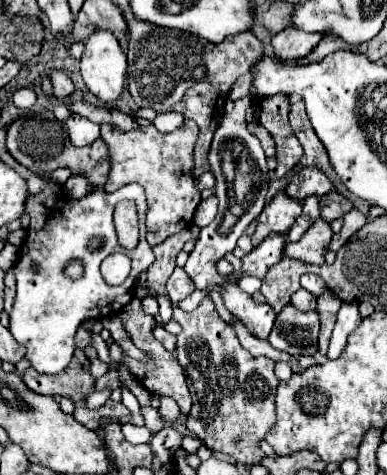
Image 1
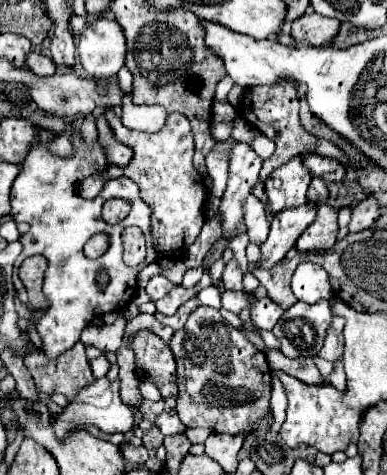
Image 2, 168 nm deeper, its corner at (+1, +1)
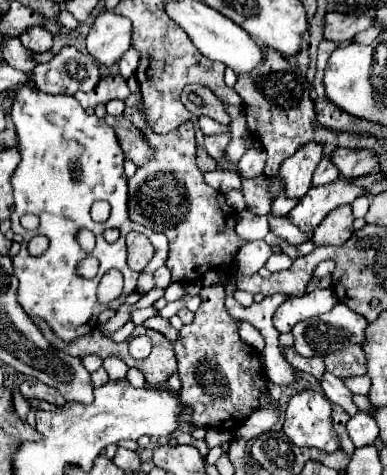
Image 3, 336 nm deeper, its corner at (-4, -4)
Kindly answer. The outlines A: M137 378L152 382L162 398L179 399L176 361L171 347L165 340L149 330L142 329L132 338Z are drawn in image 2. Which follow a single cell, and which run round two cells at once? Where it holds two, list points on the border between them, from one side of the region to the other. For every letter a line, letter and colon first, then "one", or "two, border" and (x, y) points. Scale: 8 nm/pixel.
A: one

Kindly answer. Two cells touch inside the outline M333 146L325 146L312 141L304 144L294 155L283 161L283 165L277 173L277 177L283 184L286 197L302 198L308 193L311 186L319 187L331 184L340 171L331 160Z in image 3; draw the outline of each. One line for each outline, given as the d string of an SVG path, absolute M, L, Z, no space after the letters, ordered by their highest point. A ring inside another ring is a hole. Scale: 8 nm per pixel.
M312 141L304 144L294 155L283 161L277 177L283 184L286 197L302 198L312 186L316 166L320 164L325 145Z
M325 146L320 160L320 164L316 166L315 173L312 178L312 186L319 187L325 184L331 184L337 177L340 177L340 171L337 169L331 160L333 146Z

